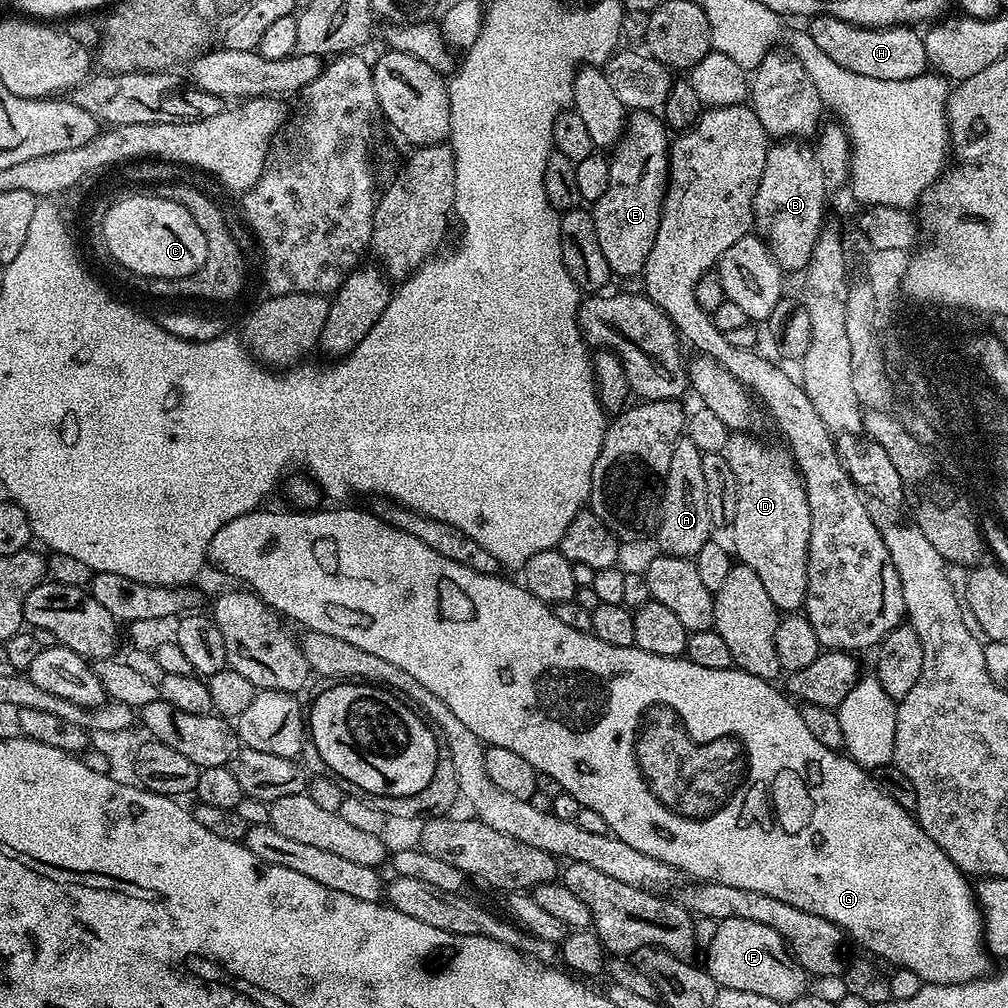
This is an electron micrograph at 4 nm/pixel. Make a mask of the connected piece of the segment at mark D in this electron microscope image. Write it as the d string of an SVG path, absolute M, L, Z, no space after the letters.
M736 434L728 441L726 455L730 462L730 470L734 470L734 478L738 478L738 510L732 519L731 551L739 563L750 566L754 574L758 574L762 586L766 586L766 594L770 594L770 602L781 613L796 614L804 607L804 595L808 589L808 547L810 546L810 506L806 498L804 481L796 465L792 463L789 453L783 447L763 448L752 434Z

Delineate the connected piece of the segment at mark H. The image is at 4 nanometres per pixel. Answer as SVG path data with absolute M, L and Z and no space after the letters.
M813 16L807 21L806 31L810 34L810 38L814 38L814 43L818 45L818 50L822 50L822 54L827 54L833 62L838 62L838 66L842 66L842 70L862 74L866 78L883 78L885 82L902 82L904 78L923 76L930 68L926 58L923 35L912 26L863 28L857 24L836 20L833 16Z

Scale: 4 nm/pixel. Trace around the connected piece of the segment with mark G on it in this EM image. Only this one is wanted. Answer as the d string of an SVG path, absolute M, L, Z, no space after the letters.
M324 506L319 510L288 512L257 510L242 514L226 522L226 526L210 538L207 563L241 580L244 583L241 585L262 597L281 617L297 620L302 629L344 639L406 670L406 674L418 678L422 686L438 694L438 698L442 698L442 702L446 702L446 706L454 710L454 715L467 728L474 730L485 745L502 746L506 750L514 750L514 754L522 754L522 758L526 758L537 772L550 774L550 778L558 782L561 792L578 798L580 807L598 810L598 814L606 818L611 835L626 842L626 846L634 846L634 850L642 850L642 854L650 854L650 858L658 858L658 862L666 862L677 873L689 872L696 882L754 890L769 898L778 898L778 902L798 906L798 910L806 910L806 914L818 914L818 918L834 922L849 941L857 940L866 951L873 952L868 954L889 960L897 969L913 972L924 984L965 984L989 975L990 953L984 942L984 914L976 900L973 881L960 871L958 865L950 862L942 846L922 830L909 809L907 812L894 797L887 796L872 781L873 773L869 769L843 751L835 752L822 746L822 742L810 734L806 722L802 722L800 708L783 691L780 693L775 683L754 678L754 674L746 674L735 666L707 672L703 666L694 666L694 662L684 656L646 654L646 650L638 647L610 646L610 642L602 642L602 638L591 632L579 632L566 626L556 617L555 611L534 598L523 583L511 584L504 580L503 575L478 574L478 570L470 570L470 566L450 562L450 558L442 558L438 550L430 550L426 542L418 542L414 534L406 534L388 523L387 519L380 517L379 520L372 512L344 508L348 506L328 507L332 508Z

